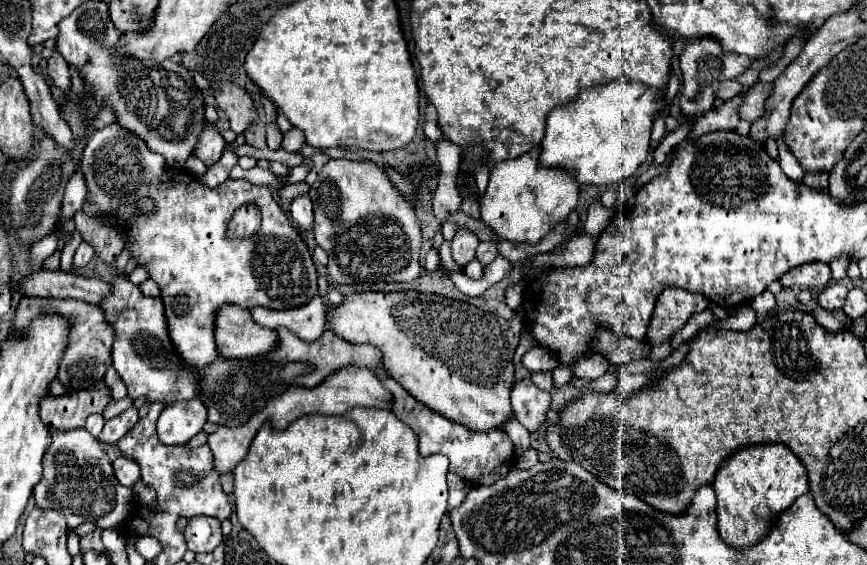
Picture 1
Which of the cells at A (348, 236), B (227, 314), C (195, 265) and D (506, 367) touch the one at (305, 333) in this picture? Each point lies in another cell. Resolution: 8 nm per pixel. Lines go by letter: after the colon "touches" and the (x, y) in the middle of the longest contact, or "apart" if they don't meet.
A: apart
B: touches (257, 322)
C: touches (282, 308)
D: touches (325, 318)

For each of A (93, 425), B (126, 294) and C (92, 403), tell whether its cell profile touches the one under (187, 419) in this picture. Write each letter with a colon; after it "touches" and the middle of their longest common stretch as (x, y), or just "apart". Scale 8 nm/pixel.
A: apart
B: touches (182, 399)
C: apart

